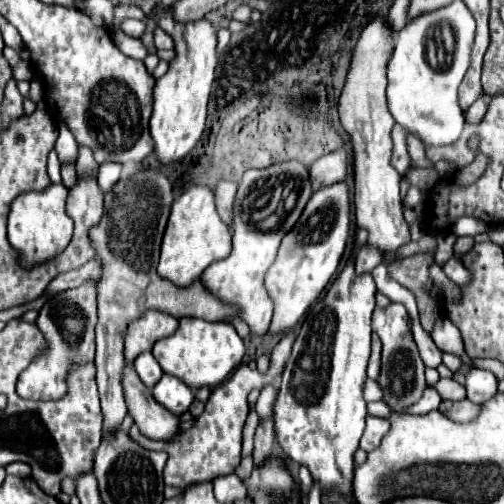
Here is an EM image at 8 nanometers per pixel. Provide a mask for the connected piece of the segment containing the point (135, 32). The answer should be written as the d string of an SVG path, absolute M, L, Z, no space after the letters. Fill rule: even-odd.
M124 19L120 23L120 29L130 35L130 37L140 37L144 33L144 21L138 21L138 19Z

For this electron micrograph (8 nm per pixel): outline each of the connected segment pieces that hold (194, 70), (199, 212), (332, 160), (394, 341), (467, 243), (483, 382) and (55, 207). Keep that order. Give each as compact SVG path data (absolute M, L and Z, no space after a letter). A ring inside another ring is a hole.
M162 15L158 25L174 39L174 59L164 77L154 87L154 111L150 117L150 133L154 139L154 153L160 161L180 161L200 141L206 123L206 105L216 71L216 29L210 21L176 23L170 15Z
M194 185L184 191L178 199L174 199L172 211L166 225L166 233L162 239L158 275L172 281L178 287L192 285L194 279L202 275L202 271L224 257L230 255L230 229L216 213L214 193L208 187Z
M346 149L328 153L310 167L312 191L334 185L338 181L344 181L344 177L346 177Z
M392 303L384 309L374 309L372 313L372 331L376 331L382 339L382 365L378 375L378 385L384 393L384 403L392 409L392 413L402 413L412 407L428 387L424 381L424 363L418 355L418 347L408 329L408 311L400 303Z
M458 237L456 245L454 245L454 255L460 257L460 255L468 253L472 249L472 245L474 245L474 237Z
M474 367L468 375L466 375L466 391L468 391L468 399L474 403L484 403L490 397L496 395L498 391L498 379L494 373L486 371L486 369L478 369Z
M50 185L44 191L22 193L20 197L16 197L12 201L12 209L10 209L10 215L8 215L8 243L12 245L12 249L18 251L20 265L24 265L26 269L32 269L32 265L40 265L40 263L56 257L70 243L70 239L72 239L72 219L68 217L66 209L64 209L66 195L68 195L68 189L64 185Z

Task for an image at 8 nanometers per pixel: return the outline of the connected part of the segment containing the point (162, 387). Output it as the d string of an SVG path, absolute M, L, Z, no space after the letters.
M162 375L162 379L152 389L152 395L170 413L176 413L176 417L180 417L184 411L188 411L192 399L194 399L192 389L188 389L188 385L184 385L180 379L176 379L172 375Z

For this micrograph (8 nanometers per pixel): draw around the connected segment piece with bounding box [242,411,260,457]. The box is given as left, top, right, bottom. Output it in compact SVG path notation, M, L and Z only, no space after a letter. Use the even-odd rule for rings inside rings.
M250 411L248 419L246 419L246 425L244 425L244 443L242 443L242 457L248 457L254 449L254 433L256 433L256 427L258 427L260 419L256 415L256 411Z

